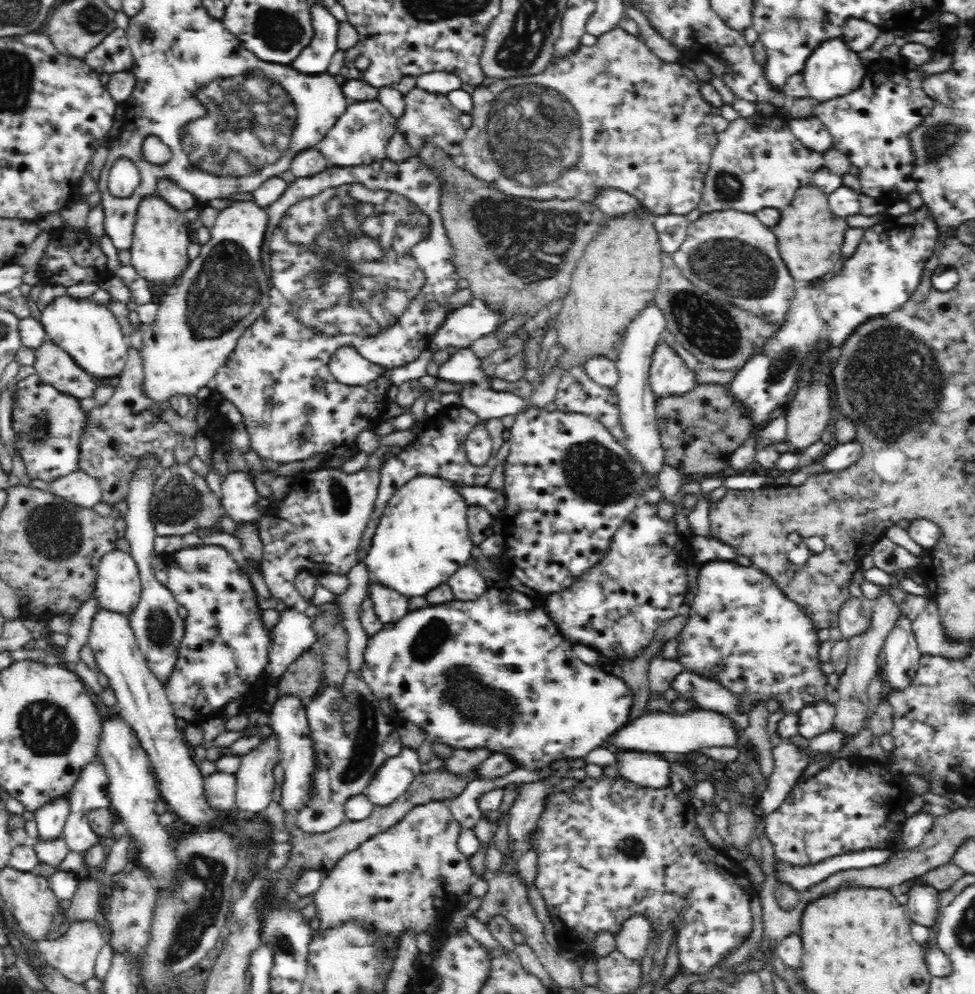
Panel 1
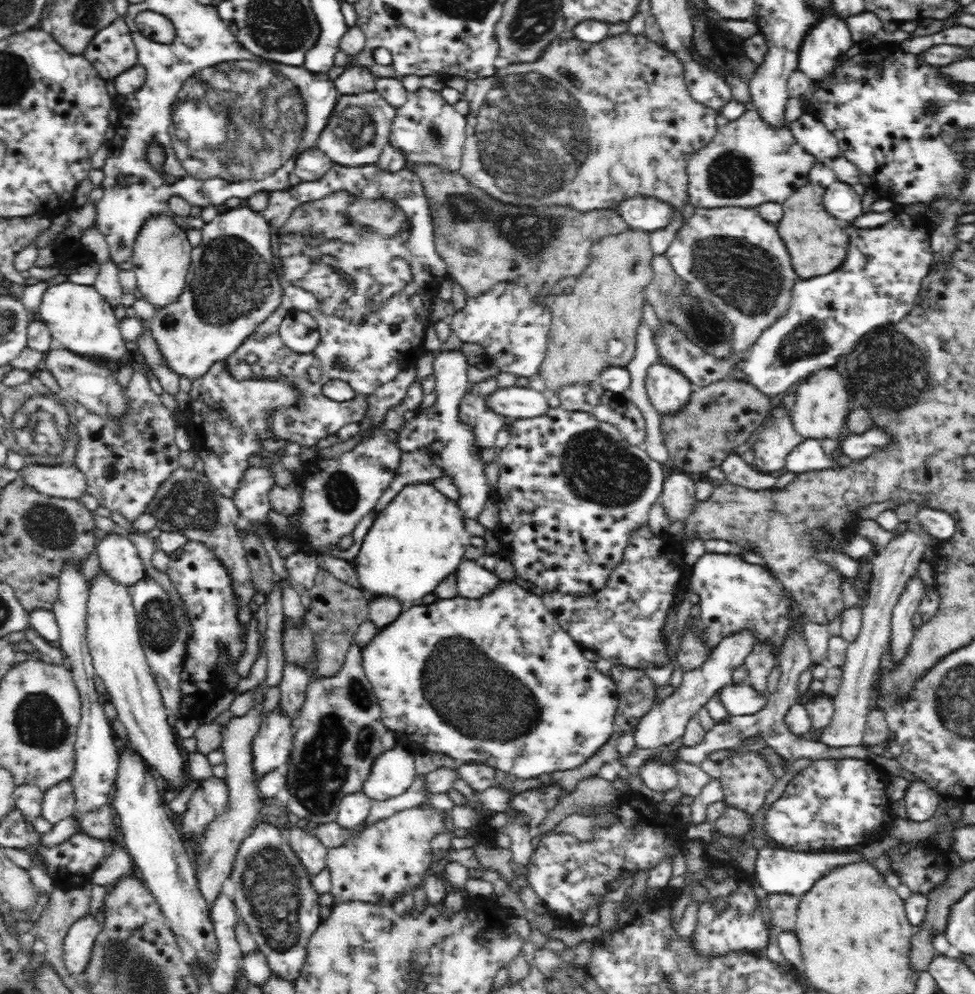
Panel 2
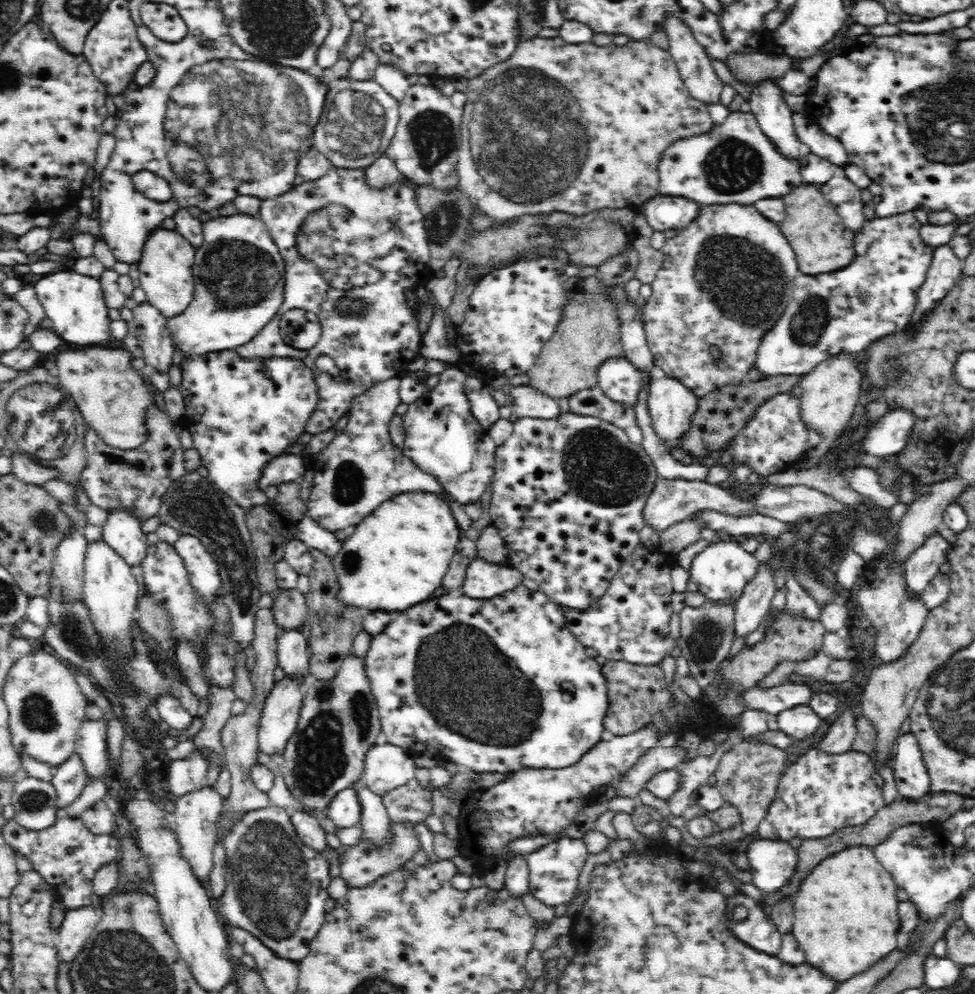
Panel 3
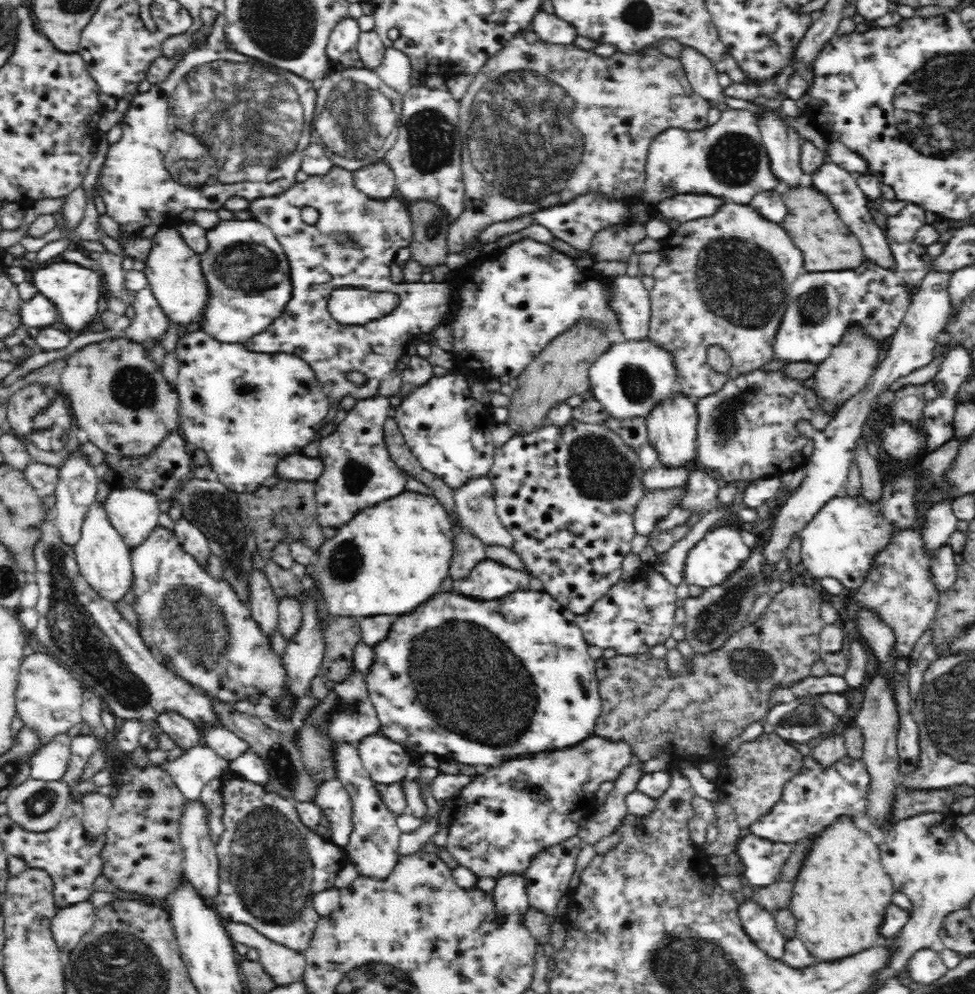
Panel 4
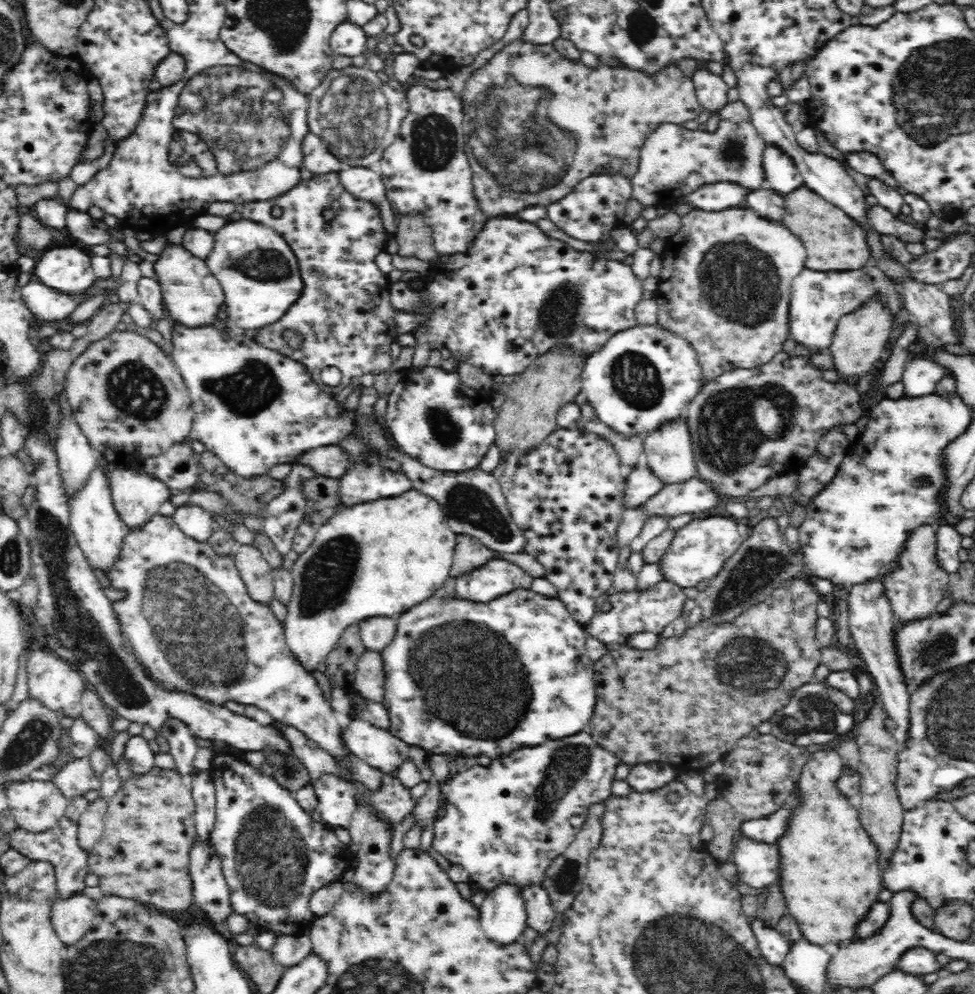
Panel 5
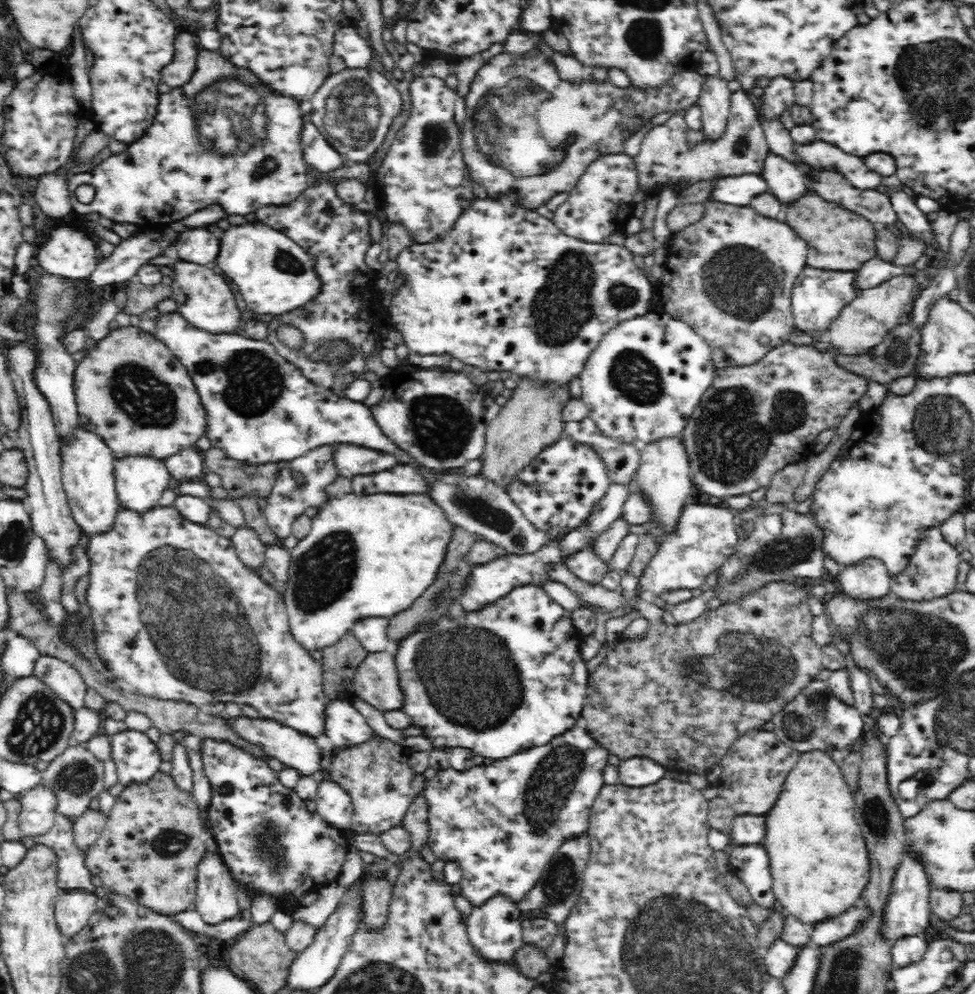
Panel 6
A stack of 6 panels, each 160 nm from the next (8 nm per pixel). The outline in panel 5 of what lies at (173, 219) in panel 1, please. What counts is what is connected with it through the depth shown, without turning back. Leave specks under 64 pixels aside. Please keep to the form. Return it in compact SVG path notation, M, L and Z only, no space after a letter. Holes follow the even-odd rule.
M166 242L154 262L154 269L162 287L163 305L172 319L189 328L212 327L212 324L218 322L218 312L222 312L226 302L224 288L204 260L192 256L180 244L174 246Z

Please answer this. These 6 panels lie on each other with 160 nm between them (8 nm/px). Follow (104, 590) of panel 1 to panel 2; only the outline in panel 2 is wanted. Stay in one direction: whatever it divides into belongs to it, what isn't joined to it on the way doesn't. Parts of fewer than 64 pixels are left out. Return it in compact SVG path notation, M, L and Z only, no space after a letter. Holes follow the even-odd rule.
M108 532L102 540L98 540L95 550L100 566L114 579L132 586L146 576L142 558L128 536Z

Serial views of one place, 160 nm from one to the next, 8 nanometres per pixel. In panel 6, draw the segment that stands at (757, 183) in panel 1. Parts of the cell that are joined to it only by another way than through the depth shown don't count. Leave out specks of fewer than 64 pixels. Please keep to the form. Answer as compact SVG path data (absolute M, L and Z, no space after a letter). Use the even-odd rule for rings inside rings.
M744 90L733 92L730 118L724 136L717 141L703 141L690 146L686 139L688 126L680 112L676 112L664 124L649 130L640 142L640 152L634 156L638 181L640 181L639 188L649 193L654 188L662 188L668 179L672 179L677 185L680 179L690 179L692 184L701 180L714 180L714 178L746 173L762 174L764 159L770 150L765 130L758 118L755 99Z

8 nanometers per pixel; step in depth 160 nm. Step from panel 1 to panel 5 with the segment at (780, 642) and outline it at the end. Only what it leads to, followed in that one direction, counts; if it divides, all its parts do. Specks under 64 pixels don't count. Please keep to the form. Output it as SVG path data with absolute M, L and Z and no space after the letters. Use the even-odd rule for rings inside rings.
M706 516L692 518L688 524L676 528L670 545L658 559L657 565L663 580L673 582L682 588L696 588L702 580L710 580L720 572L722 565L743 544L735 519L724 516Z

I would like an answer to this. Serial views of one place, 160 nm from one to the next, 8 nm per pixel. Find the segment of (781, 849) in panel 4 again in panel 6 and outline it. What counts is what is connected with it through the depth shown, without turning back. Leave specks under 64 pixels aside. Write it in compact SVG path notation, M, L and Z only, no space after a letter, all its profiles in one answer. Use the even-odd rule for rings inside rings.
M761 844L731 845L727 853L731 871L744 883L754 902L772 909L776 896L764 847Z

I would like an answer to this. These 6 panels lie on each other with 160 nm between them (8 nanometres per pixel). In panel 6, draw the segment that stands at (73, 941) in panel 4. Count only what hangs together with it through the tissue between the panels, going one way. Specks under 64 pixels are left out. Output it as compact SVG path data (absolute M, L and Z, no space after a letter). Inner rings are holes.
M84 888L60 892L55 903L55 919L68 939L81 931L97 909L97 897Z

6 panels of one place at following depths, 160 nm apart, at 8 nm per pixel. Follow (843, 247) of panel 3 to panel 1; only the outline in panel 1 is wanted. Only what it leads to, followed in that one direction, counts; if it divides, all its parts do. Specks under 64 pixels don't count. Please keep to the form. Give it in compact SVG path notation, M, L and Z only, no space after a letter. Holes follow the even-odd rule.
M802 186L790 206L782 208L782 218L778 222L778 246L780 254L790 268L790 274L796 280L814 280L838 270L842 262L842 242L844 232L848 228L846 220L838 220L826 204L826 194L822 194L816 186Z

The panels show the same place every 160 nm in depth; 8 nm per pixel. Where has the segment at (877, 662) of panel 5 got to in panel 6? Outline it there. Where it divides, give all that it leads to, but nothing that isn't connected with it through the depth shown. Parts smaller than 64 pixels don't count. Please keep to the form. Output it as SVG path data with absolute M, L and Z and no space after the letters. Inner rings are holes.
M864 557L855 563L840 563L837 588L854 598L878 598L890 593L891 574L878 557Z

